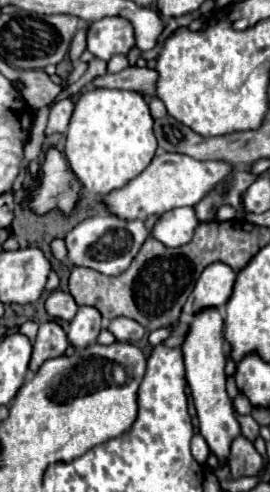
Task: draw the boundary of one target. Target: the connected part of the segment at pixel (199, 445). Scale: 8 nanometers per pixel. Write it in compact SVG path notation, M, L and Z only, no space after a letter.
M194 435L194 437L192 437L192 455L194 455L194 459L196 459L200 465L204 465L206 459L208 459L208 453L210 453L210 447L208 447L208 443L204 441L204 437L202 437L202 435Z

